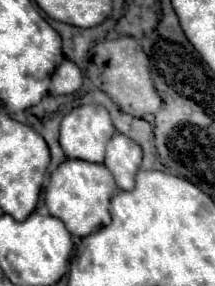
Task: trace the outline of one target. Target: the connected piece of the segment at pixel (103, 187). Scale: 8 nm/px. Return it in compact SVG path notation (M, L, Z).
M64 160L52 174L46 186L46 206L52 216L60 218L70 234L84 238L94 230L106 226L110 222L110 198L116 184L112 174L104 164L92 164L86 160Z

